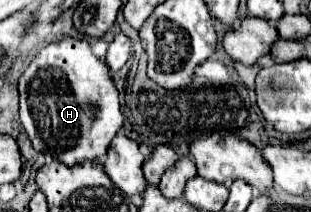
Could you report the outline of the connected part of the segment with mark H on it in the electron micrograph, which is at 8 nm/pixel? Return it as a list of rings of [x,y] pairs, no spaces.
[[[63,37],[59,43],[51,43],[41,49],[19,79],[19,97],[21,123],[33,143],[33,149],[39,153],[49,153],[53,159],[71,167],[81,165],[83,161],[101,159],[107,153],[111,139],[123,127],[119,93],[109,79],[109,67],[93,55],[87,39]]]

